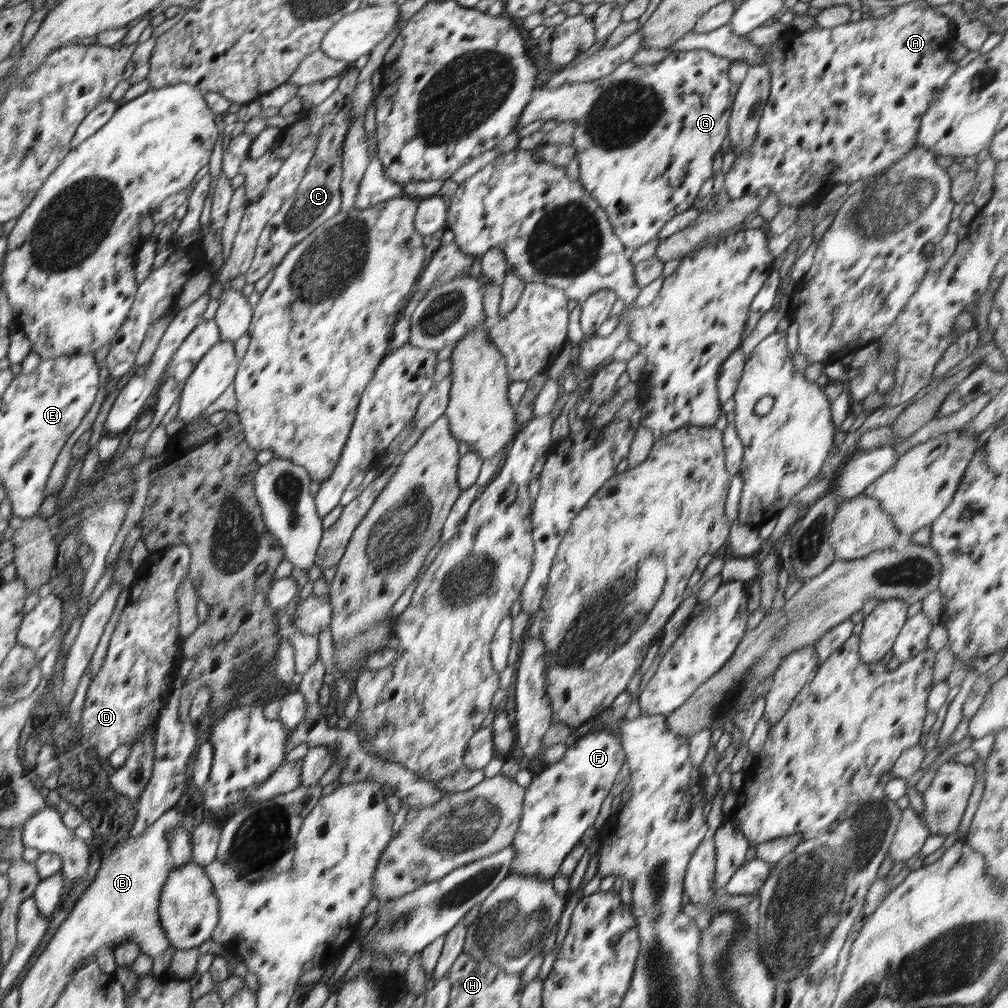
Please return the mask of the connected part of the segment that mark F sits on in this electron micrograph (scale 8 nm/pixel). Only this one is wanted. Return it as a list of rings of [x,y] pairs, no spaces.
[[[608,729],[590,732],[568,747],[562,760],[548,765],[533,777],[526,789],[518,830],[511,842],[516,856],[510,875],[538,875],[548,880],[558,874],[567,853],[594,824],[602,803],[610,794],[614,779],[626,762],[622,744]]]

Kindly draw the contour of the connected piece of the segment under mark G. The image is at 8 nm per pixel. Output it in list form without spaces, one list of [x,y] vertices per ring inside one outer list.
[[[692,50],[688,52],[679,52],[671,54],[666,59],[654,63],[652,65],[636,66],[631,60],[623,62],[614,72],[603,76],[603,78],[596,80],[589,80],[588,82],[573,82],[566,83],[558,88],[543,88],[539,95],[530,99],[529,103],[520,118],[517,120],[517,130],[536,122],[536,120],[559,120],[574,121],[577,125],[573,132],[573,139],[571,144],[576,147],[575,158],[579,162],[579,181],[584,187],[584,190],[594,199],[598,201],[600,208],[606,211],[608,220],[613,226],[614,234],[624,244],[626,252],[640,248],[642,244],[648,244],[650,240],[660,232],[660,229],[673,216],[679,215],[681,212],[692,208],[694,200],[697,198],[700,186],[714,176],[716,167],[718,165],[720,144],[724,142],[726,136],[726,126],[729,124],[729,116],[731,115],[731,108],[733,101],[730,98],[730,86],[732,81],[728,78],[728,69],[731,60],[725,56],[716,56],[712,52],[706,50]]]

